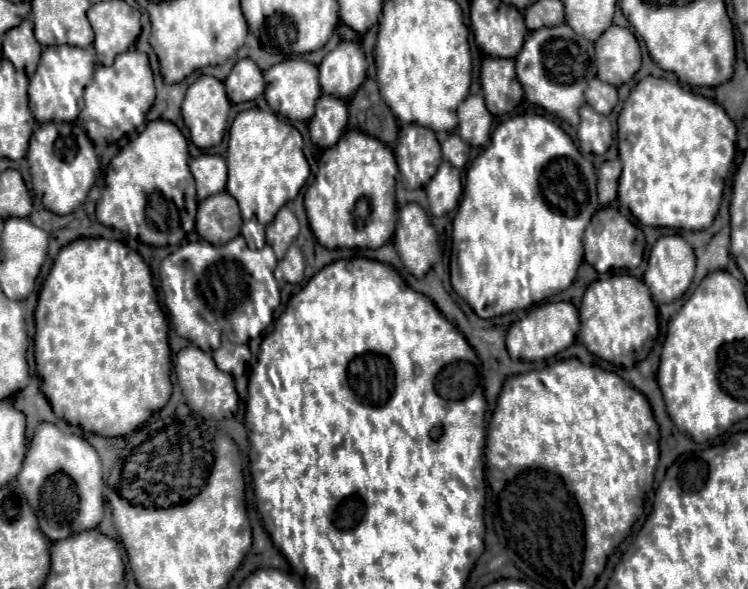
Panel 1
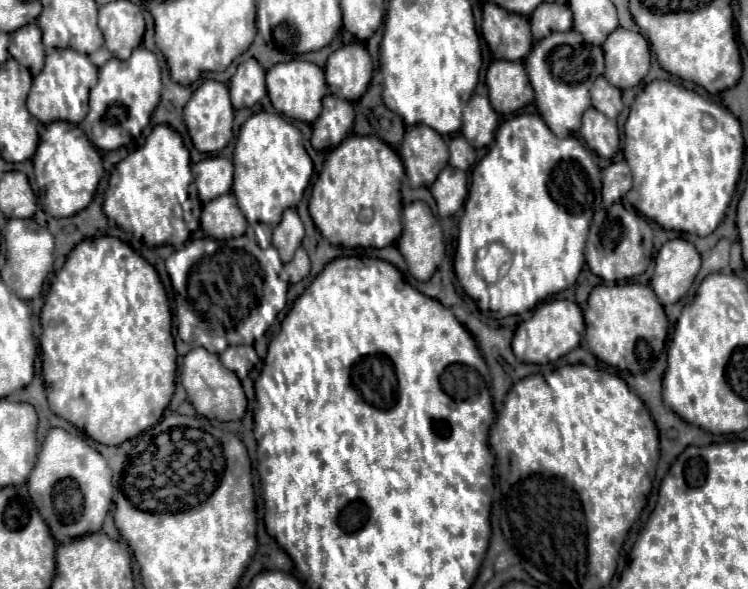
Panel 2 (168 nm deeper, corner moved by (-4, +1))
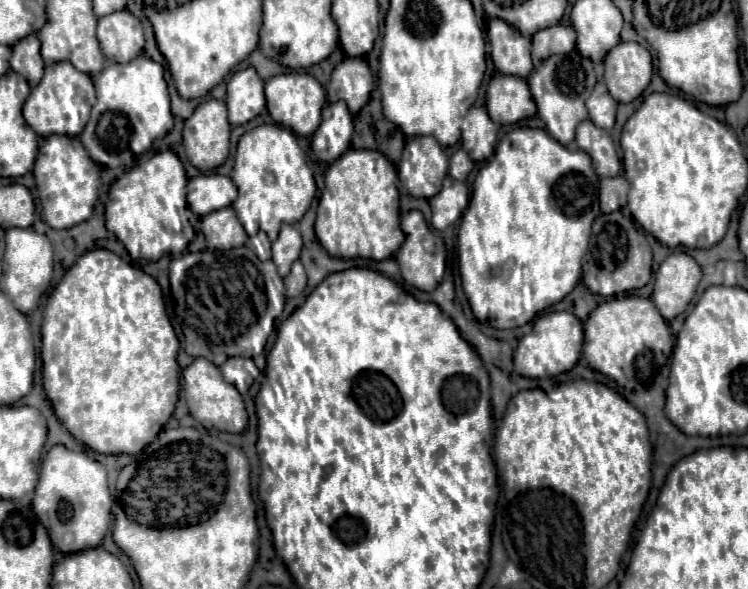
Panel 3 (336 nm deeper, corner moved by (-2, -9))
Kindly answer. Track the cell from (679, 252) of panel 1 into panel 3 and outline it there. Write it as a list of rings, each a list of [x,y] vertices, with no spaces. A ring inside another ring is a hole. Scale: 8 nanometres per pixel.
[[[686,252],[670,254],[656,272],[650,300],[666,320],[672,320],[686,310],[700,278],[702,270],[692,256]]]

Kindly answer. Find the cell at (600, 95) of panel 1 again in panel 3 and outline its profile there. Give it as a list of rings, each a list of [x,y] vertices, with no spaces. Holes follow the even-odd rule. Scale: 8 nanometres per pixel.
[[[598,82],[598,84],[596,84],[594,92],[592,92],[590,98],[586,100],[586,108],[588,108],[588,112],[590,112],[590,120],[592,120],[594,124],[598,124],[600,128],[610,130],[610,128],[614,126],[618,102],[606,92],[604,82]]]

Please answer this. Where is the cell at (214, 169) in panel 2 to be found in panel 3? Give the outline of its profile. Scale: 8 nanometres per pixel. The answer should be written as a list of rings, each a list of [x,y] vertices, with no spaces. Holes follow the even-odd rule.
[[[202,174],[188,180],[188,204],[192,212],[204,216],[214,208],[226,208],[234,202],[236,188],[228,176]]]

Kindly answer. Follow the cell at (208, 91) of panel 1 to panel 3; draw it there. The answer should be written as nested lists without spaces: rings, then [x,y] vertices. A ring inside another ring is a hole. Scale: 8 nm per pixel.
[[[210,98],[202,102],[194,110],[194,114],[184,122],[184,148],[190,162],[202,172],[224,164],[230,154],[230,122],[226,118],[226,104],[222,100]]]

